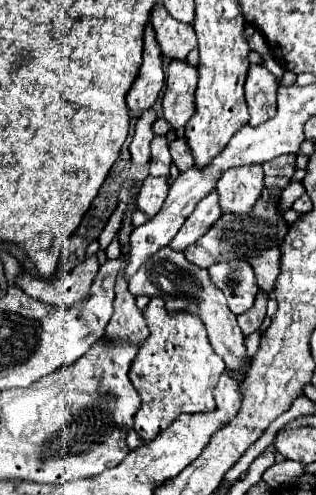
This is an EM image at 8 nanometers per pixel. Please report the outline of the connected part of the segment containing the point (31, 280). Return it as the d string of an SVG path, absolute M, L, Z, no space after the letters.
M97 253L89 255L63 279L37 279L29 273L23 273L17 279L17 285L33 299L39 299L51 307L73 307L89 295L93 279L99 271Z

